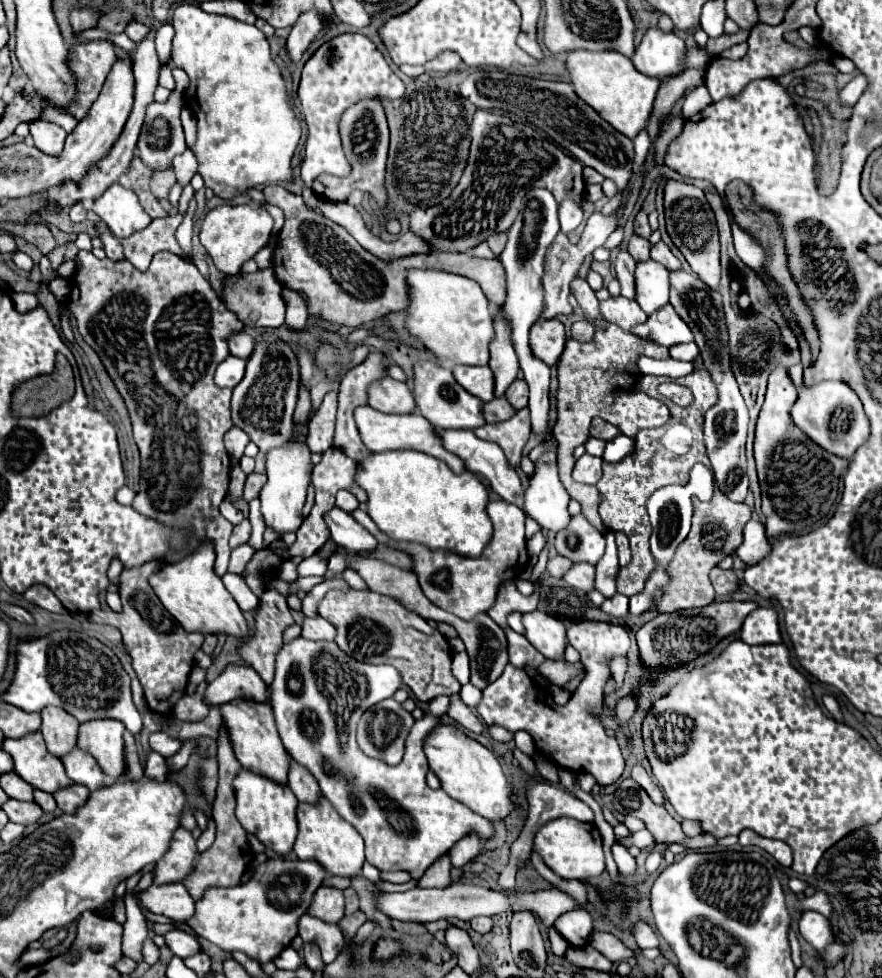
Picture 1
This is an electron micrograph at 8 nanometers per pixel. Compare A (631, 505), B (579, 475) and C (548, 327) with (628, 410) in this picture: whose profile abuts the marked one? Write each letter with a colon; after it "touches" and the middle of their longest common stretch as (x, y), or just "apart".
A: touches (597, 507)
B: touches (575, 479)
C: touches (563, 351)

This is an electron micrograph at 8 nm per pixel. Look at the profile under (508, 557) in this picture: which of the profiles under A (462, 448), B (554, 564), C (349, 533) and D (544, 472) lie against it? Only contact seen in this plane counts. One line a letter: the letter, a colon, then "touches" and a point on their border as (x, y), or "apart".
A: touches (510, 503)
B: apart
C: touches (365, 528)
D: touches (524, 512)

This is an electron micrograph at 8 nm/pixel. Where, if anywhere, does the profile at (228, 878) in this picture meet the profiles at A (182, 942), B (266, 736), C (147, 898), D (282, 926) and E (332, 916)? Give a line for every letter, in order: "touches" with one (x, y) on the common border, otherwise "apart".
A: apart
B: touches (231, 746)
C: touches (188, 891)
D: touches (216, 885)
E: apart

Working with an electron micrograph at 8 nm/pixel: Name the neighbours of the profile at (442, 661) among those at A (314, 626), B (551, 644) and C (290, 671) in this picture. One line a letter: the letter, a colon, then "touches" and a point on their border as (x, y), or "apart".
A: touches (329, 623)
B: apart
C: touches (370, 663)

